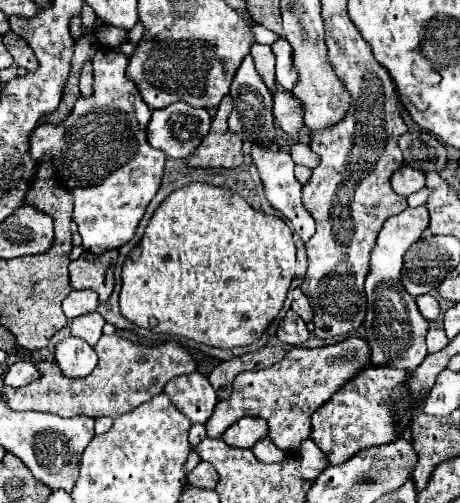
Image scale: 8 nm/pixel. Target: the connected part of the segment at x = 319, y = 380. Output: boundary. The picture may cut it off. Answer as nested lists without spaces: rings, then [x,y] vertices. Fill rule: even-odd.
[[[346,338],[338,344],[310,350],[296,346],[278,364],[238,374],[232,398],[216,404],[214,414],[206,422],[206,432],[210,438],[220,438],[238,418],[258,416],[268,422],[268,434],[280,450],[296,452],[302,440],[310,436],[310,416],[364,366],[370,366],[370,348],[362,338]]]

